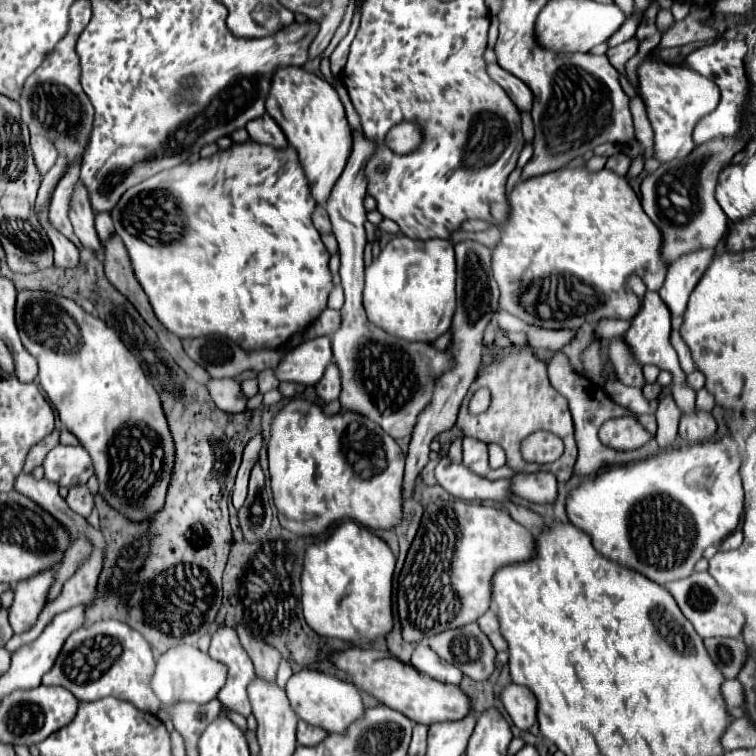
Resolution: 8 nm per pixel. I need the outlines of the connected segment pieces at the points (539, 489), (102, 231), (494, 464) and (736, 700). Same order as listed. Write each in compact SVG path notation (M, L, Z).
M550 472L514 474L510 478L510 494L534 504L554 504L558 496L558 484L554 484L556 482Z
M102 212L96 216L96 230L98 230L98 236L102 238L102 242L106 242L112 236L114 224L110 220L110 212Z
M490 444L488 450L490 450L490 468L496 470L496 468L504 466L504 452L502 452L502 448L498 444Z
M726 680L724 686L722 686L722 694L724 694L726 704L728 704L730 708L742 706L744 696L742 696L742 684L738 684L738 680Z

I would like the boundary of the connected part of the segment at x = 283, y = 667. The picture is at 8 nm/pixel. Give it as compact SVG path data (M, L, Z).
M282 658L282 660L280 660L280 666L278 666L278 676L276 676L276 682L284 688L290 676L292 676L292 666L290 666L290 662L288 662L286 658Z

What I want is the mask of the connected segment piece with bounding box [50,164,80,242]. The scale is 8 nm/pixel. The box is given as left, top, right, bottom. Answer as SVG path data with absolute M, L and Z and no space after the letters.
M74 164L68 170L68 174L60 180L60 184L56 186L52 202L50 202L52 224L74 242L78 242L78 238L72 232L72 224L70 224L70 218L68 218L68 208L70 208L70 196L74 196L74 188L78 186L78 180L80 180L80 166Z

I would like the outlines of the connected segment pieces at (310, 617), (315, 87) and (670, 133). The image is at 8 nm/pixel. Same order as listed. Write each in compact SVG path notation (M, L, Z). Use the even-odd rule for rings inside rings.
M352 520L342 522L328 540L306 548L302 606L308 626L320 636L346 642L386 638L394 628L392 574L396 556L388 544Z
M280 68L272 80L266 112L278 122L290 146L296 148L298 160L310 182L312 196L324 206L330 196L330 188L334 188L352 150L352 132L338 92L324 78L304 72L302 68Z
M646 56L638 68L640 80L640 98L646 104L646 114L654 130L654 158L660 162L674 160L678 156L688 156L694 150L692 130L696 122L710 114L720 102L720 90L702 74L686 66L662 64L654 56Z

